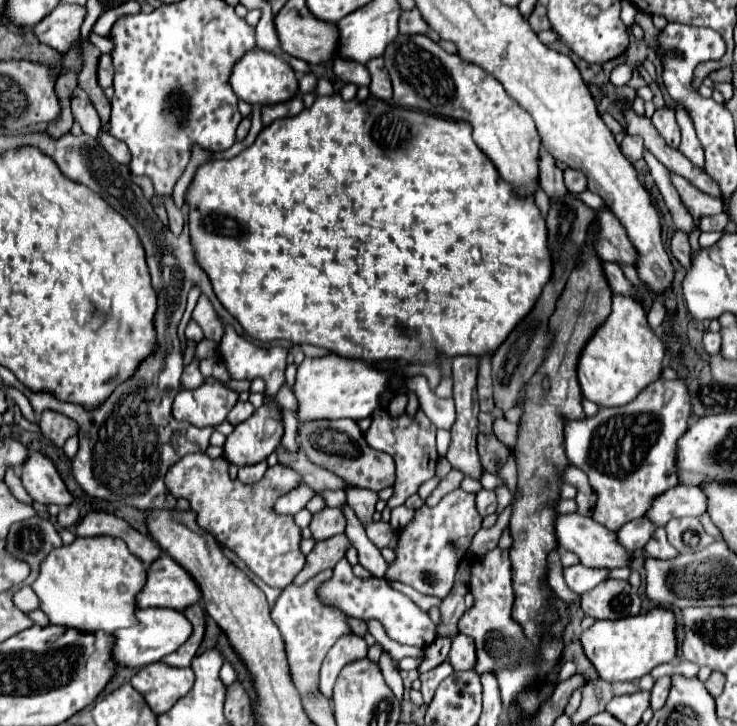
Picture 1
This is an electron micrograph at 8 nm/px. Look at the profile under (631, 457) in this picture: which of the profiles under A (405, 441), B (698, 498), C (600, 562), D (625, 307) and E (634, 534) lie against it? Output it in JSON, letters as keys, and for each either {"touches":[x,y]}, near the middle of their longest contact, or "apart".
{"A":"apart","B":{"touches":[657,496]},"C":{"touches":[602,525]},"D":{"touches":[631,400]},"E":{"touches":[628,522]}}

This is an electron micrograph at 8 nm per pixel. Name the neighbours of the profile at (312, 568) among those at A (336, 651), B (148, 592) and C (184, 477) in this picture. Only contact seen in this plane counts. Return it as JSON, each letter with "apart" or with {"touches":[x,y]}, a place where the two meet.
{"A":"apart","B":"apart","C":{"touches":[300,570]}}

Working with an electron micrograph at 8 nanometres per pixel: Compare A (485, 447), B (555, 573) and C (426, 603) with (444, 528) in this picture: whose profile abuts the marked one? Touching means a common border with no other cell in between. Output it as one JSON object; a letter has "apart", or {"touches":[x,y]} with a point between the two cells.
{"A":"apart","B":"apart","C":{"touches":[416,589]}}

